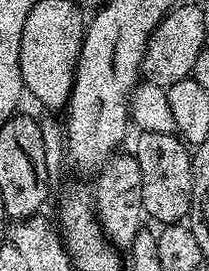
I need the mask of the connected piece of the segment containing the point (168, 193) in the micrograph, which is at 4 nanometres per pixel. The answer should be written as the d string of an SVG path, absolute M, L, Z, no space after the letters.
M143 131L136 135L137 143L131 146L131 153L137 157L139 172L143 172L143 204L144 213L149 214L160 224L177 224L190 213L193 186L193 159L188 145L176 133Z

